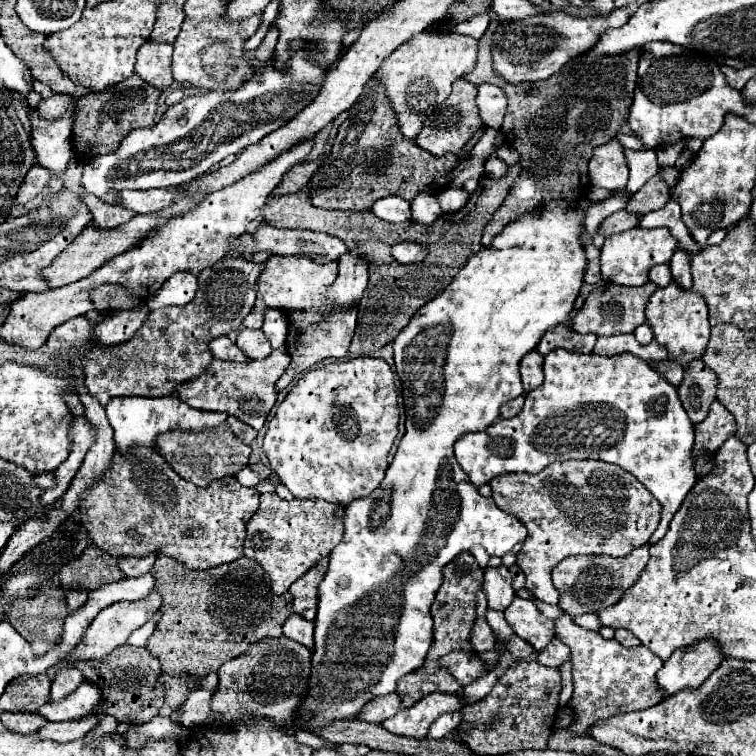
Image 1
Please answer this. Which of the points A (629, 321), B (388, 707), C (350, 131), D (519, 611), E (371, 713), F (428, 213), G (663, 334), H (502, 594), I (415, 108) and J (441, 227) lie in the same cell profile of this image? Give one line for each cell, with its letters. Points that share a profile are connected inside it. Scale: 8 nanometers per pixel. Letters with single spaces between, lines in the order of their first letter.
A
B E
C
D
F
G
H
I
J

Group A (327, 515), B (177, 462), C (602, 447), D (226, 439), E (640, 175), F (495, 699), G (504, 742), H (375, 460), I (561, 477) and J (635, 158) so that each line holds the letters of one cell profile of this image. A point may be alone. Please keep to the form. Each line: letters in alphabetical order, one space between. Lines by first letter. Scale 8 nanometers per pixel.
A
B D
C
E J
F G
H
I

